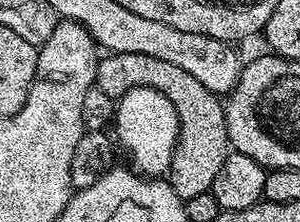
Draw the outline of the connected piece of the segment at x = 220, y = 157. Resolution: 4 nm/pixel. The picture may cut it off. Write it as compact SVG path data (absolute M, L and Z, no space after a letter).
M110 53L99 62L96 80L99 92L102 90L106 95L119 97L138 86L159 90L172 101L179 114L179 135L168 172L168 182L174 192L185 201L211 190L216 173L220 173L220 165L224 165L231 150L223 100L204 89L204 85L200 85L192 73L184 73L184 69L179 69L169 61L160 61L157 57L144 57L140 53Z

